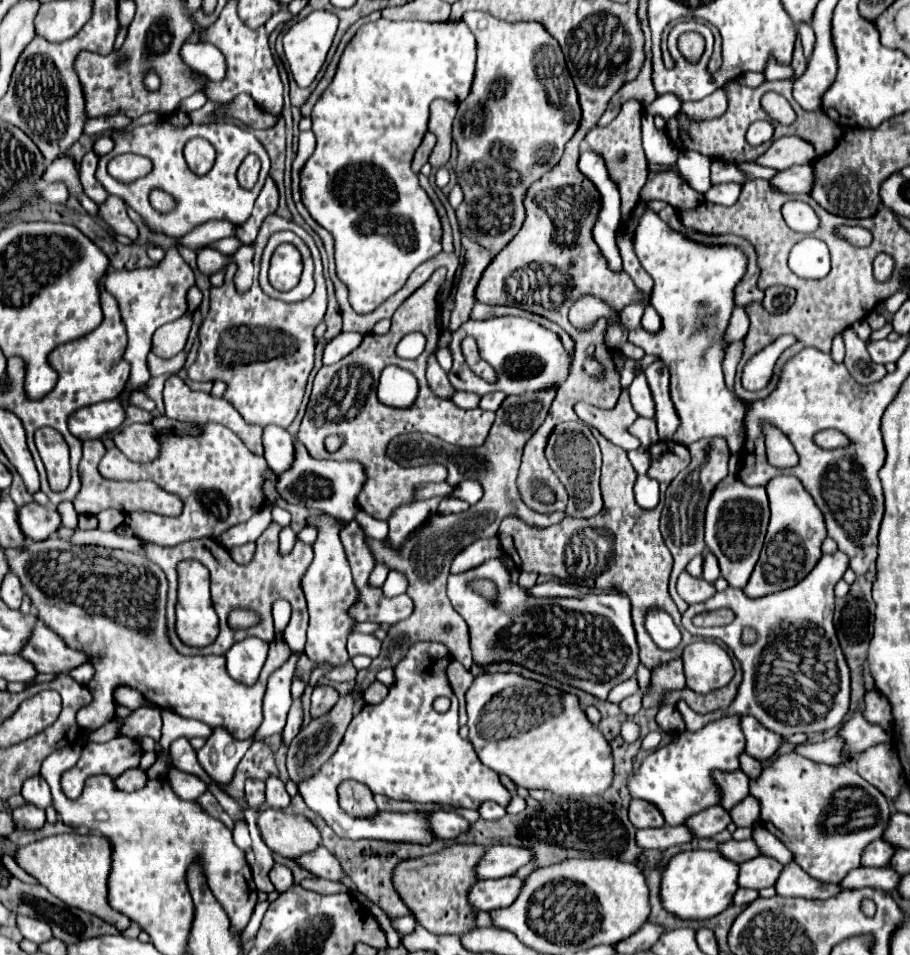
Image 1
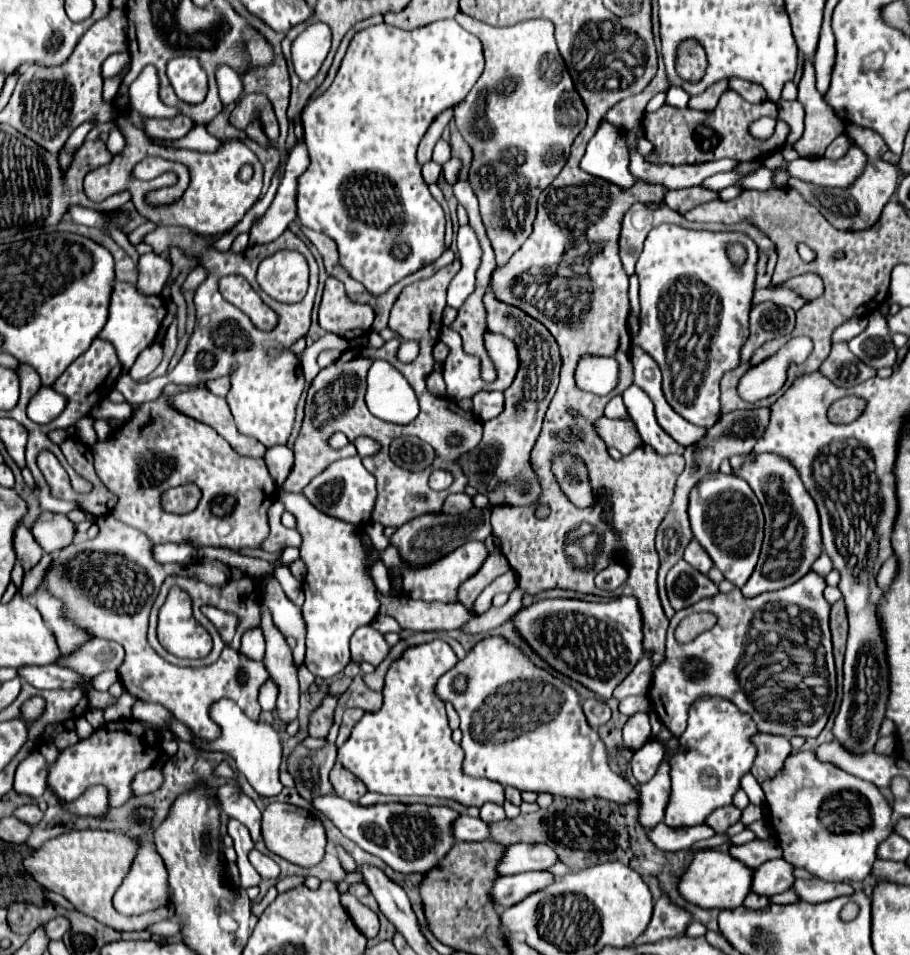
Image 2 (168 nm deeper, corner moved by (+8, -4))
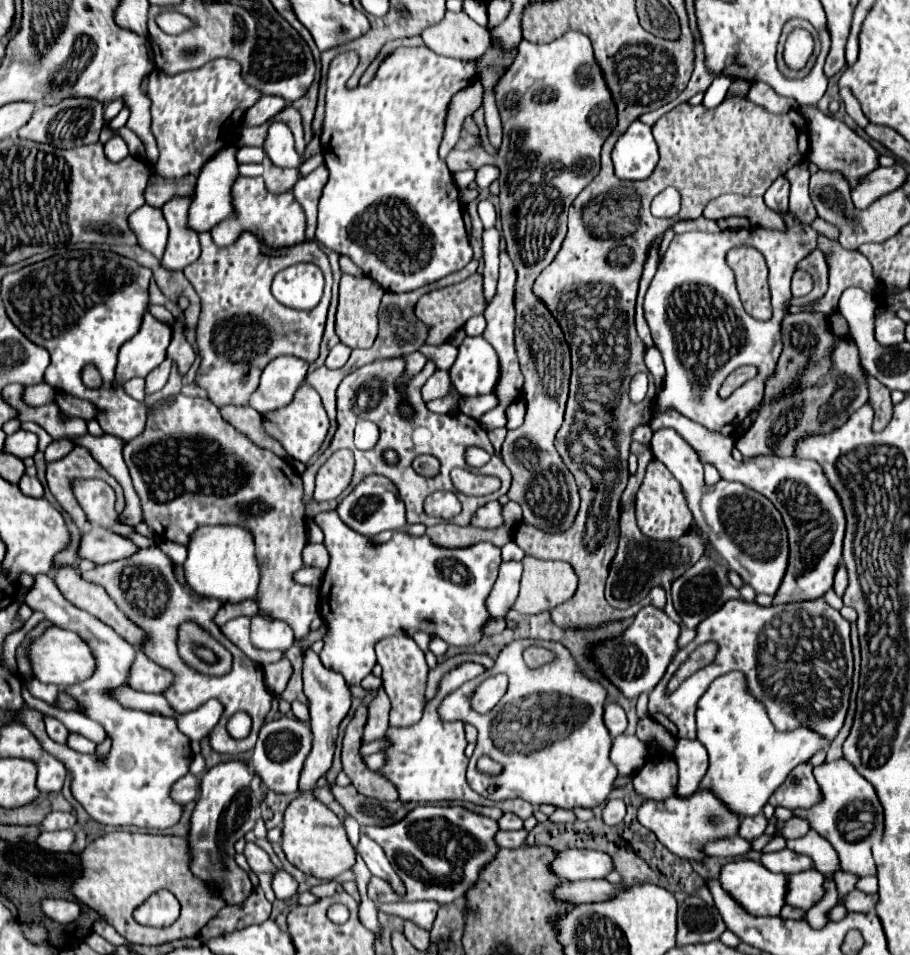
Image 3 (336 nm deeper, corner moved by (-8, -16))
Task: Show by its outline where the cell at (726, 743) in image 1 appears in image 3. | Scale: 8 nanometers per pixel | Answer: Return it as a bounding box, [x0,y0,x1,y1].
[696,672,830,816]

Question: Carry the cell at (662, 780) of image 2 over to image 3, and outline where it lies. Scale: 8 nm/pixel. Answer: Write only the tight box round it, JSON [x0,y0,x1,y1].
[674,740,708,796]

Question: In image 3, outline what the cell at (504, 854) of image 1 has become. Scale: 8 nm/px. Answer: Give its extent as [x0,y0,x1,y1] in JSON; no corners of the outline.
[552,848,614,882]

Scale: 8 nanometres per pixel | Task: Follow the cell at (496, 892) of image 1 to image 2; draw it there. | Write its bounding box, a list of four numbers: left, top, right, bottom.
[490,872,554,908]

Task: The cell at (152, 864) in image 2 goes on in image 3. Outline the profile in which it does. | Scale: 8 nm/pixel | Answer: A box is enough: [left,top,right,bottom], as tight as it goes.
[134,890,178,926]

